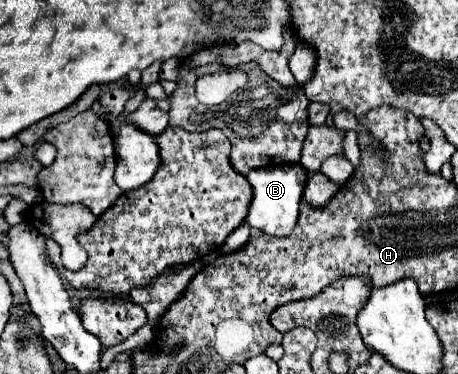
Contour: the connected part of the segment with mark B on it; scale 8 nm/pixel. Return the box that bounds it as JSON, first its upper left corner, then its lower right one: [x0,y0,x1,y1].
[246,164,308,238]

